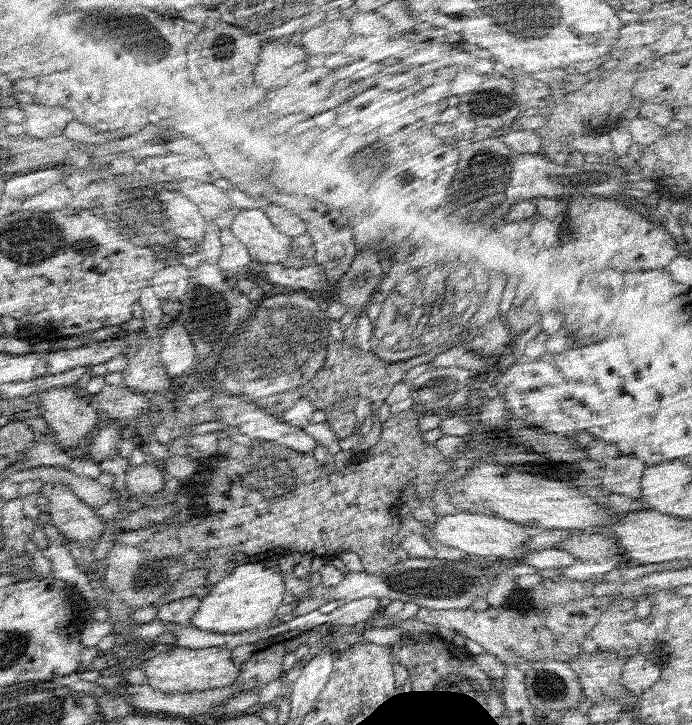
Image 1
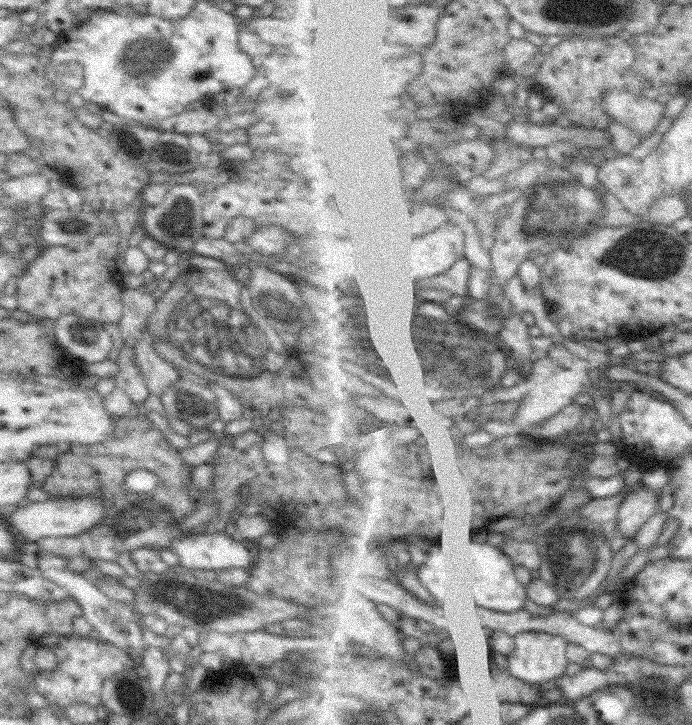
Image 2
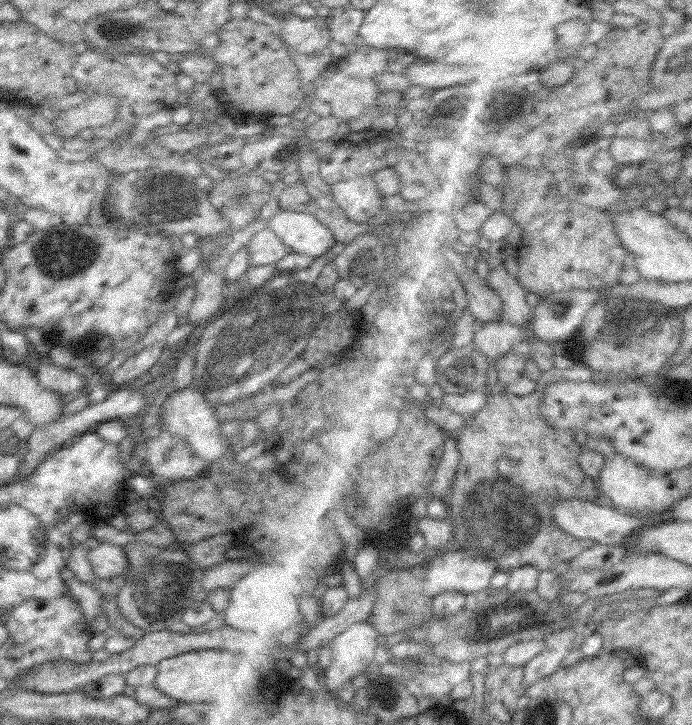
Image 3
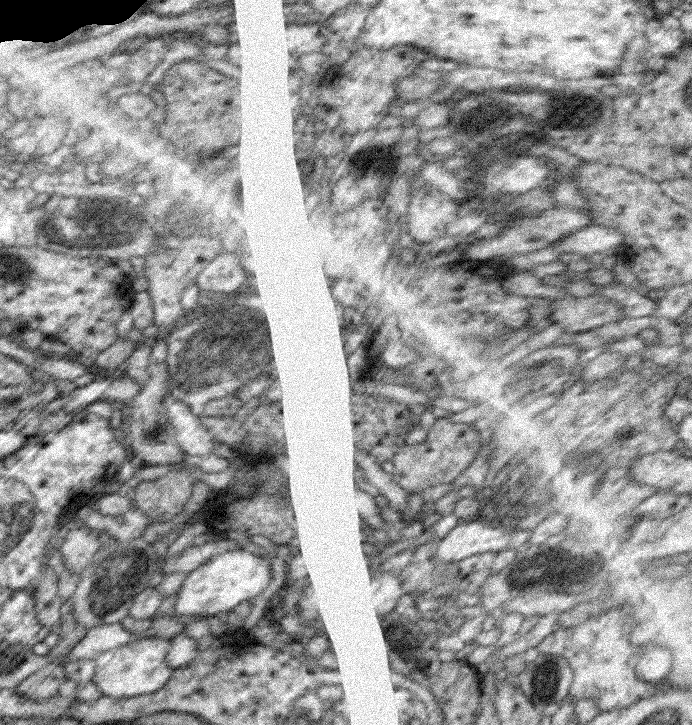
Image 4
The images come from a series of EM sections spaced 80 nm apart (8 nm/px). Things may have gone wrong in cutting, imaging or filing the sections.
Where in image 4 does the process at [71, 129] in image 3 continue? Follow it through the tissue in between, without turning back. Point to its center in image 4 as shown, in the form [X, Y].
[46, 135]

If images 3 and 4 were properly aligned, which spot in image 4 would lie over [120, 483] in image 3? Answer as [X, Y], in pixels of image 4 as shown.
[107, 461]

